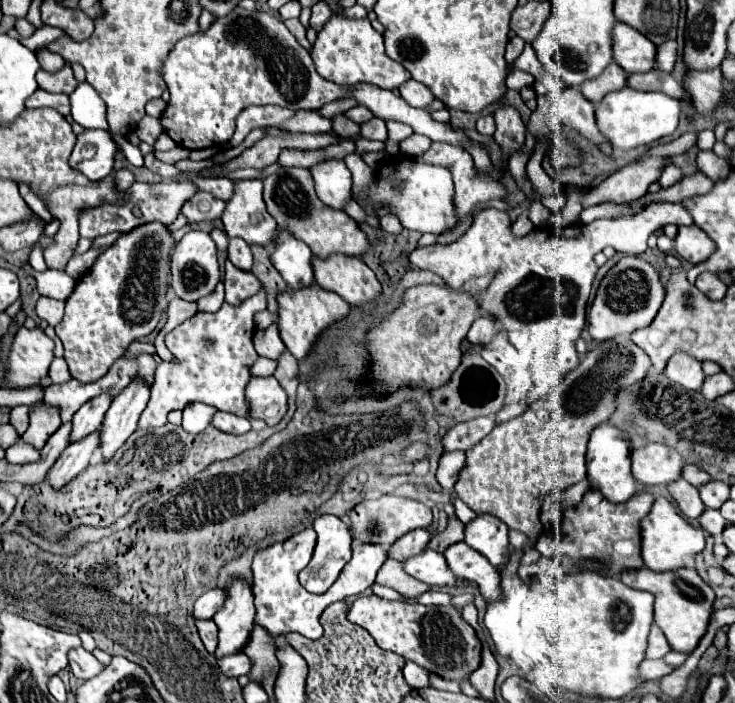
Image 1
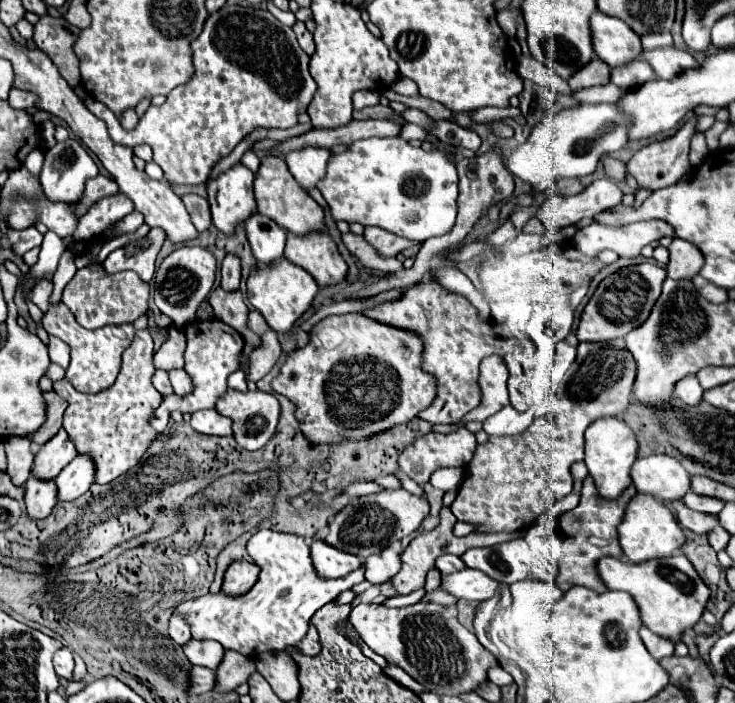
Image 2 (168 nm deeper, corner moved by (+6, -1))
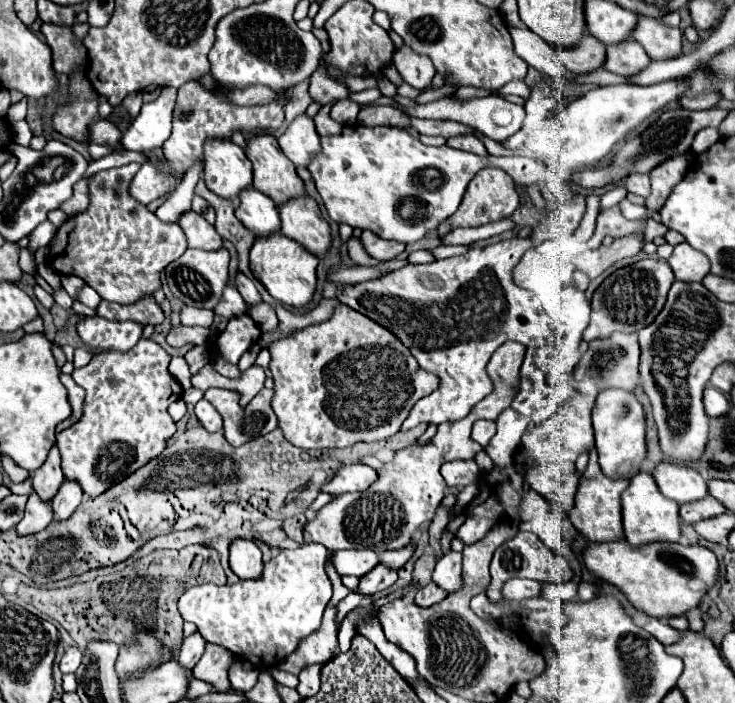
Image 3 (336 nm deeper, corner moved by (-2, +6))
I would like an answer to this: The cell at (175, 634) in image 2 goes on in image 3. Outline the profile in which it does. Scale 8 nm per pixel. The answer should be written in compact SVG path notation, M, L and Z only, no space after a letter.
M194 632L194 634L186 636L184 642L182 642L182 650L180 650L178 662L182 666L186 666L186 668L194 668L194 664L200 660L204 648L206 648L206 640L202 638L200 632Z

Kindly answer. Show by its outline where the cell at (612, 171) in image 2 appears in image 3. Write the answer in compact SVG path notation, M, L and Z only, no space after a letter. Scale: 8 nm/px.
M630 174L630 176L624 178L624 184L626 184L626 190L628 190L628 192L634 192L634 194L638 194L638 196L648 198L648 194L650 194L648 174Z

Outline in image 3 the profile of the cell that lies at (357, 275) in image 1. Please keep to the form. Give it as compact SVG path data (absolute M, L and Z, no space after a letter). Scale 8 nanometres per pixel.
M296 198L280 206L282 234L302 244L308 252L322 258L332 246L330 224L322 218L322 212L314 198Z

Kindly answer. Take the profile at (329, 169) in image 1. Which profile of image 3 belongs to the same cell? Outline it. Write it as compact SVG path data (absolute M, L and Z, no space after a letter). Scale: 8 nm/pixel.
M298 116L292 124L288 124L286 132L278 138L278 144L290 162L302 168L308 168L310 160L322 150L320 134L308 116Z

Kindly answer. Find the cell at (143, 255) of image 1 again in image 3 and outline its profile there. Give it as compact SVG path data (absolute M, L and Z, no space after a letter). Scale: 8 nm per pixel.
M82 316L76 324L78 336L94 352L128 352L142 338L142 326L134 322L108 322Z

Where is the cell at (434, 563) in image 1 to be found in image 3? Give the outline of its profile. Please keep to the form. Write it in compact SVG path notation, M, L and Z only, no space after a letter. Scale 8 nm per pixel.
M510 578L502 586L502 596L506 600L522 600L522 598L532 598L538 596L540 584L528 578Z

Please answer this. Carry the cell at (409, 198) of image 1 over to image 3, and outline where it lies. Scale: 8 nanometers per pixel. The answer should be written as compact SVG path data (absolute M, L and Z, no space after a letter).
M348 124L340 136L322 138L322 152L308 170L332 220L412 244L458 210L470 178L484 166L492 166L490 156L426 146L400 128Z

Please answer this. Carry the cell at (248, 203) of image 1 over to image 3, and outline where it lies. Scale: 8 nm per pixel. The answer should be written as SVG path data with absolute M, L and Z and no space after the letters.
M212 140L206 144L204 182L220 198L236 198L252 186L252 164L246 152L228 140Z

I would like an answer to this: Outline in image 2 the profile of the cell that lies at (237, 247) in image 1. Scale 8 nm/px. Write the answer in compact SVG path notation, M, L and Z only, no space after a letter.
M226 255L222 263L222 281L220 287L224 291L236 291L240 285L240 259L234 255Z

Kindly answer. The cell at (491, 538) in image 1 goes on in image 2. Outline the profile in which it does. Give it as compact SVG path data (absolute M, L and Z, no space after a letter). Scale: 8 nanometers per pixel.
M516 539L516 541L508 541L502 545L494 545L494 547L476 547L470 549L462 555L462 561L466 563L466 567L470 569L478 569L482 573L486 573L488 577L512 585L516 581L524 581L524 579L536 579L540 577L542 581L554 581L556 579L556 567L552 567L550 563L546 563L544 559L540 559L524 539Z

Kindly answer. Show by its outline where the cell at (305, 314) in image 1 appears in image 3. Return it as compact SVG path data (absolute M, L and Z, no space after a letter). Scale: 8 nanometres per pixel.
M272 234L270 238L256 238L254 248L250 250L250 270L256 272L256 278L270 292L270 296L286 306L302 308L306 306L316 290L316 266L318 258L308 250L300 248L298 242L286 238L284 234Z

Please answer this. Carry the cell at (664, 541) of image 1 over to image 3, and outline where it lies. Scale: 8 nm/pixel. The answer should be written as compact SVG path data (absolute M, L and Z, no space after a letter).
M638 472L622 494L622 520L626 542L630 546L644 546L650 542L680 542L678 504L662 496L654 478L648 472Z

